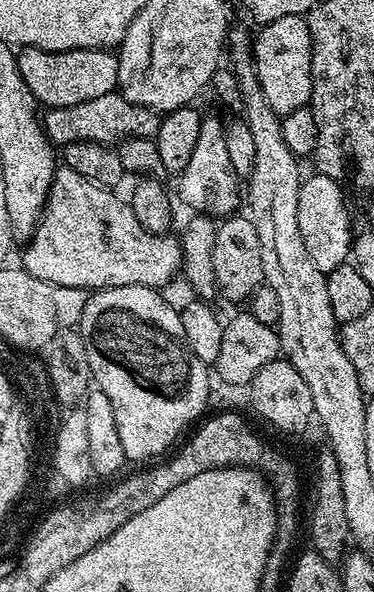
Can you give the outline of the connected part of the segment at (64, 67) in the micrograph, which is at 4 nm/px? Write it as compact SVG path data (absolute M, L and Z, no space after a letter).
M24 46L19 49L16 65L36 100L48 108L69 108L78 102L90 102L90 98L102 98L102 94L118 88L118 59L103 48L48 52L44 48Z

